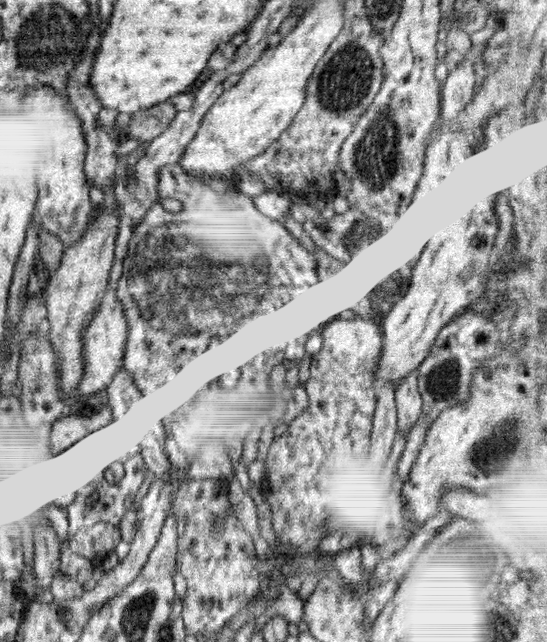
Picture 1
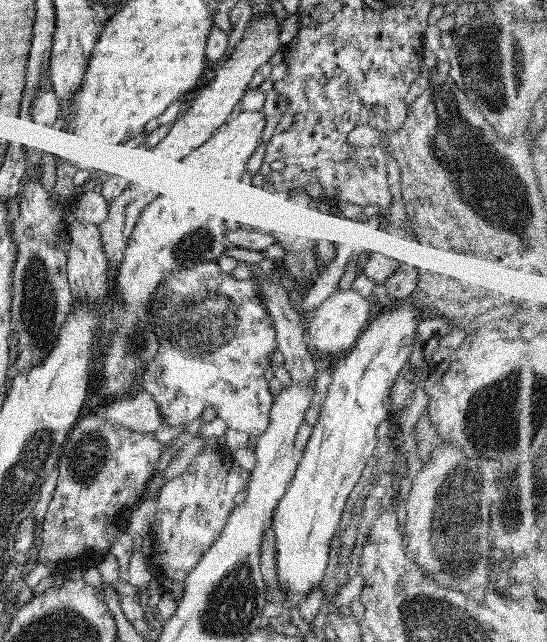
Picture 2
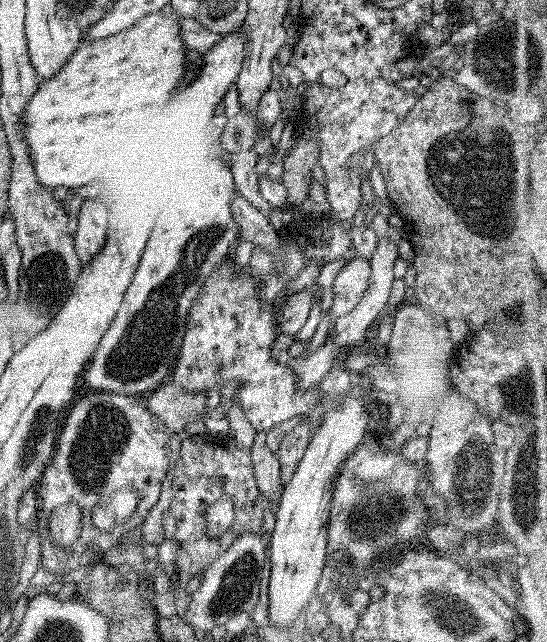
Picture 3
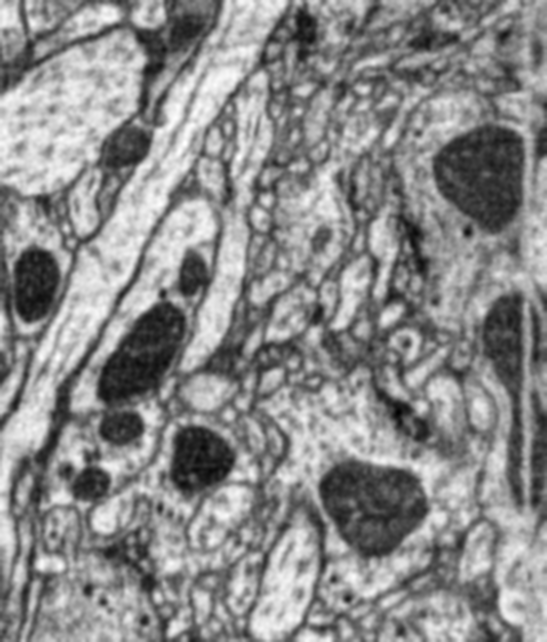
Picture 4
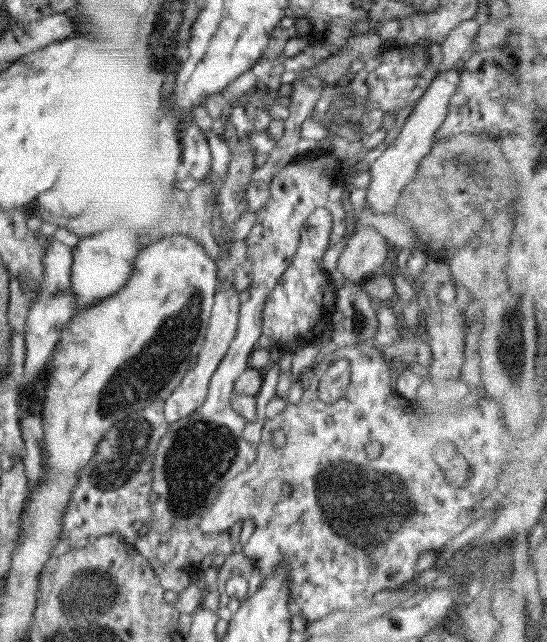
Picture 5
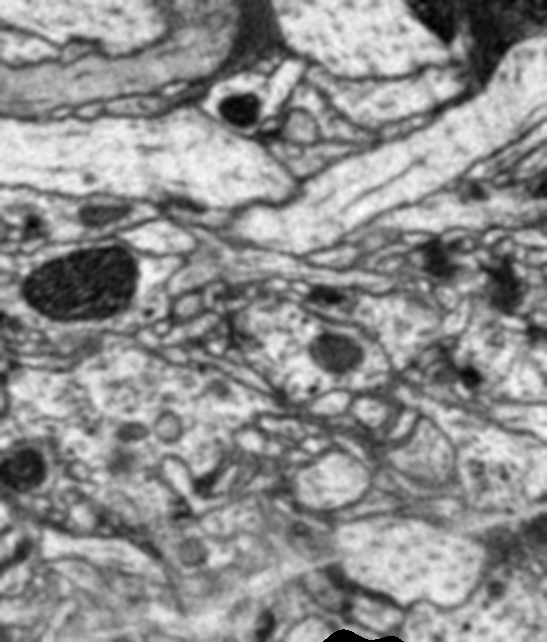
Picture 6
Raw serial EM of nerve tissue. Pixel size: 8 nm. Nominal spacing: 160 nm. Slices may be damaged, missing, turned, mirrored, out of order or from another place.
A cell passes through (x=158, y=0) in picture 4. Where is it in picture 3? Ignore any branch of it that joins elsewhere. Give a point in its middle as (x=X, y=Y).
(x=201, y=40)

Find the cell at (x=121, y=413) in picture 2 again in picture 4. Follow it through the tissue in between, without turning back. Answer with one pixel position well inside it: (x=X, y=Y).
(x=209, y=391)

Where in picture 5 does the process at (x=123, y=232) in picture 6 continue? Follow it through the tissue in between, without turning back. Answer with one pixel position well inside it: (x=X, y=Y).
(x=223, y=325)

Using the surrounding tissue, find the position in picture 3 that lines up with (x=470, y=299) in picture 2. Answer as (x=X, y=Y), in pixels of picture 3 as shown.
(x=464, y=284)

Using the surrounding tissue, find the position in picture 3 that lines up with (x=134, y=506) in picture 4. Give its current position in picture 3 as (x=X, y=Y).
(x=139, y=506)

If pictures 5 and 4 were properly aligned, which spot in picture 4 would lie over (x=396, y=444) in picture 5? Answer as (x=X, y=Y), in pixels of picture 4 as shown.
(x=398, y=446)

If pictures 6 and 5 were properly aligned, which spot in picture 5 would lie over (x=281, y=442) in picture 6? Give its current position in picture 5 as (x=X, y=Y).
(x=390, y=342)

